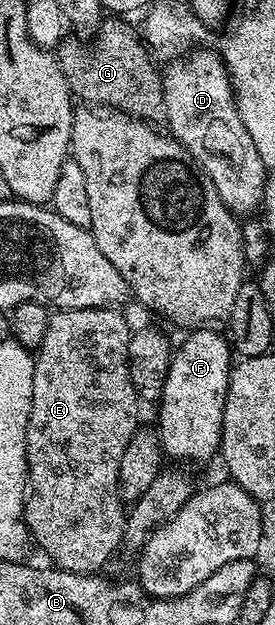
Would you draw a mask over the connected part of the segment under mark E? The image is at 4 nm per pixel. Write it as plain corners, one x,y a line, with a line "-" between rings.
101,306
100,308
76,308
75,310
60,310
51,313
48,328
44,332
44,340
38,345
34,360
32,408
28,416
28,432
26,433
26,508
24,511
26,529
30,531
33,545
37,549
39,546
51,558
49,561
57,569
67,570
73,574
98,574
101,571
101,566
114,553
119,553
128,513
122,496
118,493
118,477
120,476
120,459
124,457
124,448
128,448
128,440
132,440
132,436
140,429
140,422
138,422
140,397
134,390
127,362
132,326
126,323
122,312
118,308

